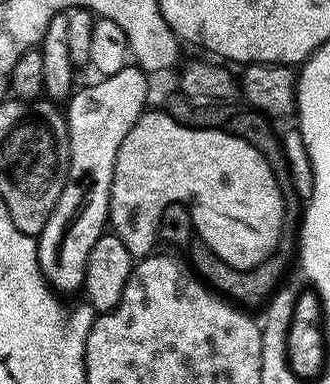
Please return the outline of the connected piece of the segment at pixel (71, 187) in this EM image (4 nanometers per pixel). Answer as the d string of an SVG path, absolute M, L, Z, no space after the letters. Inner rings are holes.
M125 67L117 74L102 77L96 88L76 87L65 104L69 170L61 198L57 198L49 222L45 222L45 230L41 230L37 238L43 276L60 294L78 293L83 287L89 250L93 250L97 238L105 235L109 224L109 198L117 150L121 150L125 134L133 130L145 111L140 85L131 84L131 71L130 67Z

